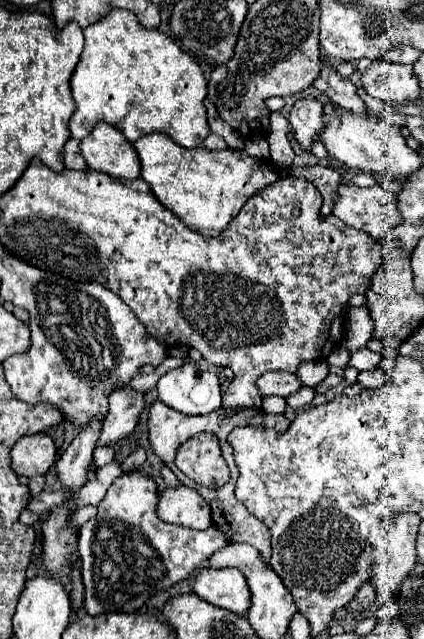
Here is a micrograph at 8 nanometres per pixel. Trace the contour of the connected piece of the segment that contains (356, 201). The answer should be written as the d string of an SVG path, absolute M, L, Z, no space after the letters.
M341 183L339 189L337 189L337 201L335 201L331 213L335 217L339 217L345 225L349 225L353 229L363 229L365 233L369 233L371 237L375 237L381 243L385 241L391 227L401 223L401 217L399 217L399 211L395 207L393 197L379 183L369 187L369 189L357 187L353 183Z

